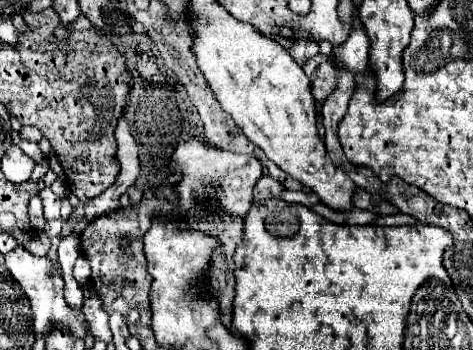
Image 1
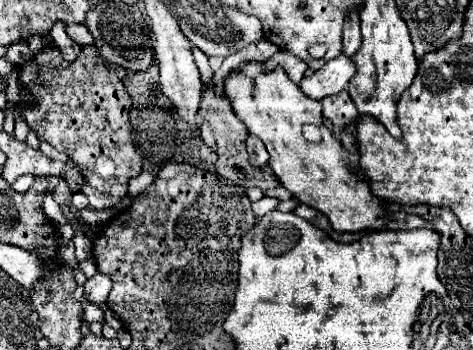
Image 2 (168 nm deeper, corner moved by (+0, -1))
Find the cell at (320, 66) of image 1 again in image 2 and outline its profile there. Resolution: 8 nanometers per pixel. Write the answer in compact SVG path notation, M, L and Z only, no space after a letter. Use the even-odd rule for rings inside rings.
M346 90L338 92L336 96L324 98L322 106L324 106L322 114L324 114L324 118L332 120L336 136L344 130L344 126L348 126L354 132L354 122L358 118L358 112L356 112L356 106L352 104L352 98Z

